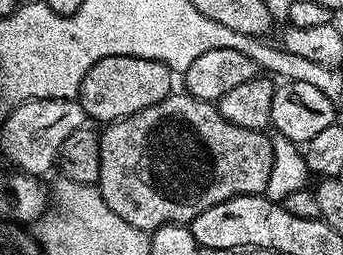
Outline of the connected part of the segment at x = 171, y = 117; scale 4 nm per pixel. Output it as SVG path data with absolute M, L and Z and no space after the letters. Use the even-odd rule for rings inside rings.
M171 92L167 98L160 100L160 104L152 104L152 108L144 108L130 118L122 118L119 122L109 123L101 131L100 137L102 144L100 146L100 176L96 183L97 188L104 196L108 208L112 208L112 212L116 212L116 216L120 216L120 220L132 224L132 228L137 230L153 232L169 222L189 224L196 216L200 216L200 212L208 212L208 208L212 208L224 200L232 200L236 196L248 196L249 194L265 195L268 176L272 176L272 144L269 133L240 128L240 124L232 124L232 120L226 120L218 111L215 103L193 98L191 94L185 92L179 92L179 94Z

